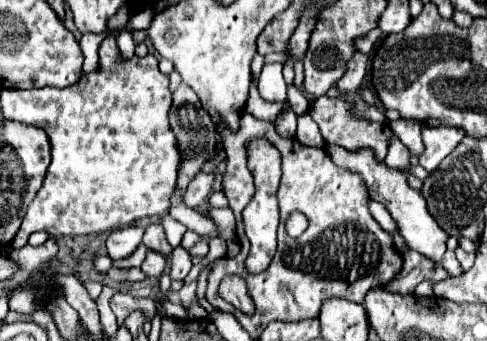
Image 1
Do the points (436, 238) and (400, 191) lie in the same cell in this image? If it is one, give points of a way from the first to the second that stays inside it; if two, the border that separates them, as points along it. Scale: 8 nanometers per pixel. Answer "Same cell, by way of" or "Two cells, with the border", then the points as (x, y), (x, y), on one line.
Same cell, by way of (406, 209)

